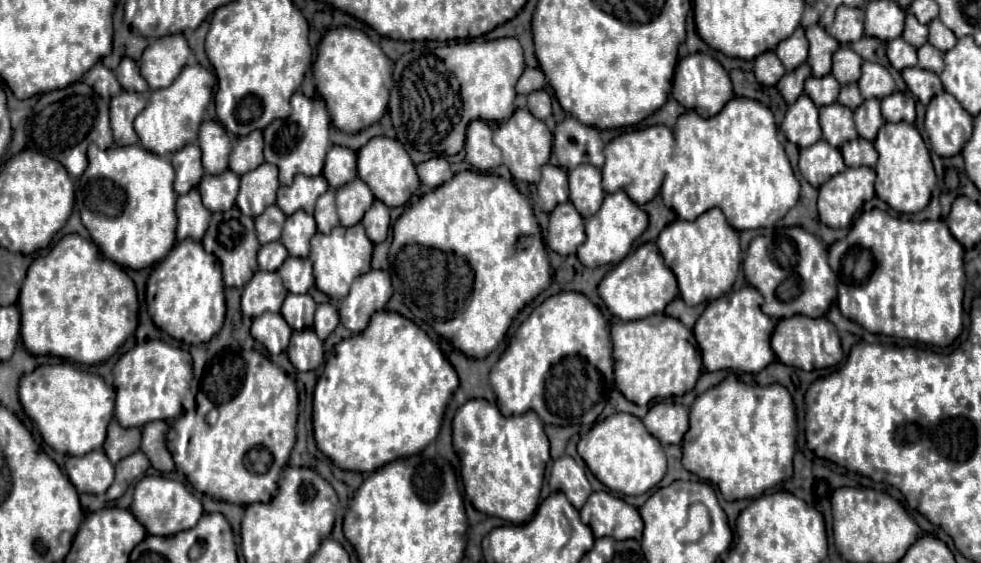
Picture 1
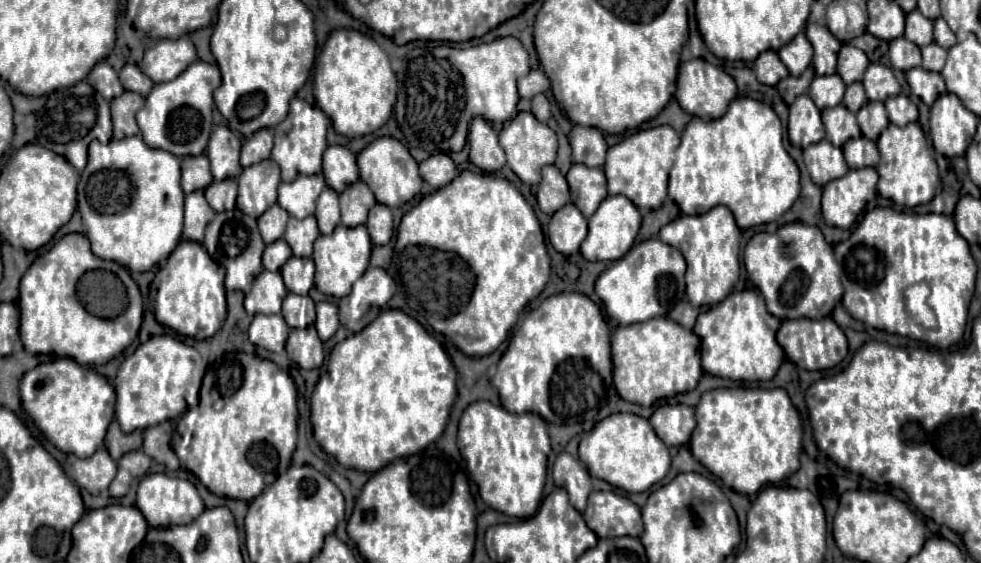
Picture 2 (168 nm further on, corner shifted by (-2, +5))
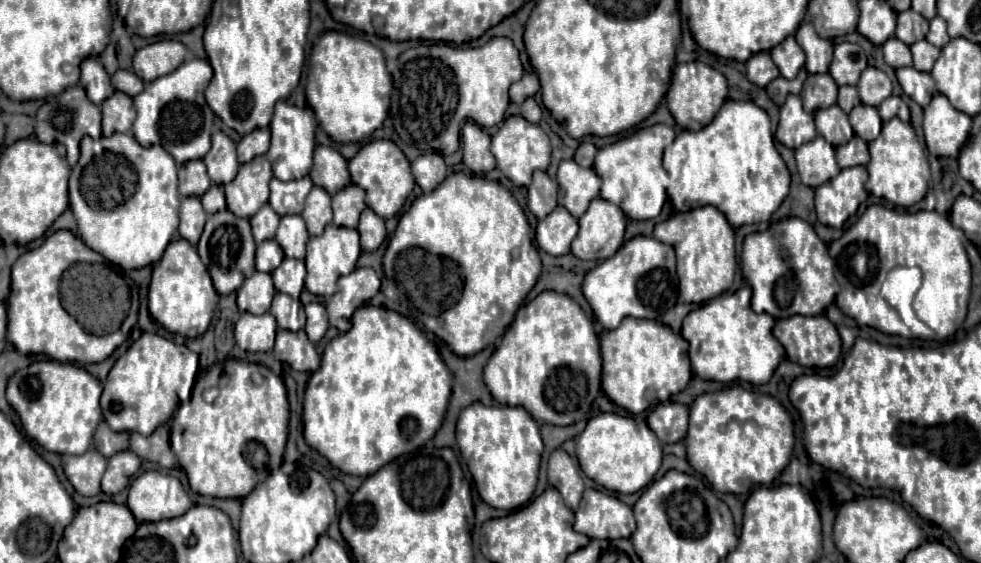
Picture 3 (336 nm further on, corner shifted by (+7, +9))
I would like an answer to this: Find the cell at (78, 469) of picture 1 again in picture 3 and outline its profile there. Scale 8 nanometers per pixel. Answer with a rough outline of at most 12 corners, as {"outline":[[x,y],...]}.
{"outline":[[88,450],[62,456],[78,494],[100,494],[106,458]]}

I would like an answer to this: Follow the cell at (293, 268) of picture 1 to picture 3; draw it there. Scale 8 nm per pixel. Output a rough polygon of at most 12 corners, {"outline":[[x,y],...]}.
{"outline":[[284,258],[272,272],[278,292],[298,300],[304,260]]}

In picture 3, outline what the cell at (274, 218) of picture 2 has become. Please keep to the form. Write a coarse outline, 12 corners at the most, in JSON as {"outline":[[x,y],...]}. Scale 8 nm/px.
{"outline":[[264,206],[250,218],[254,240],[274,238],[280,216]]}

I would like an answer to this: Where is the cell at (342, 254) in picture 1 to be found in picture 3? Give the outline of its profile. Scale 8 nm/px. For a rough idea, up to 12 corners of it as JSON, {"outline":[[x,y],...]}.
{"outline":[[328,224],[306,246],[306,288],[332,296],[356,268],[358,230]]}

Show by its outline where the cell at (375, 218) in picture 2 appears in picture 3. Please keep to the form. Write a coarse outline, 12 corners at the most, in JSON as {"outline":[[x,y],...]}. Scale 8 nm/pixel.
{"outline":[[370,208],[358,232],[362,252],[374,252],[386,238],[384,220]]}

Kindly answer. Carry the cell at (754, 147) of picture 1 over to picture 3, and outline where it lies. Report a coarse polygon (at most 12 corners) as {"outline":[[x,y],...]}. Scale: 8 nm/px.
{"outline":[[726,100],[664,150],[676,210],[734,228],[790,190],[770,118]]}

